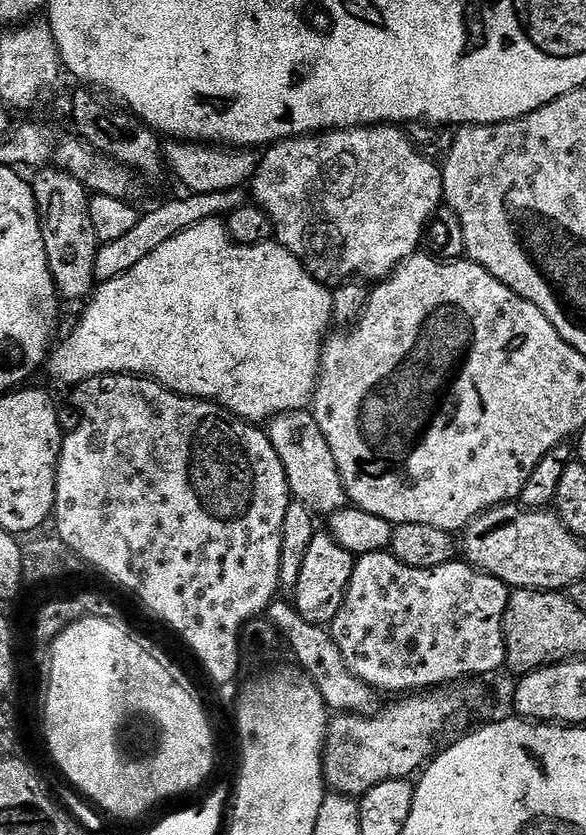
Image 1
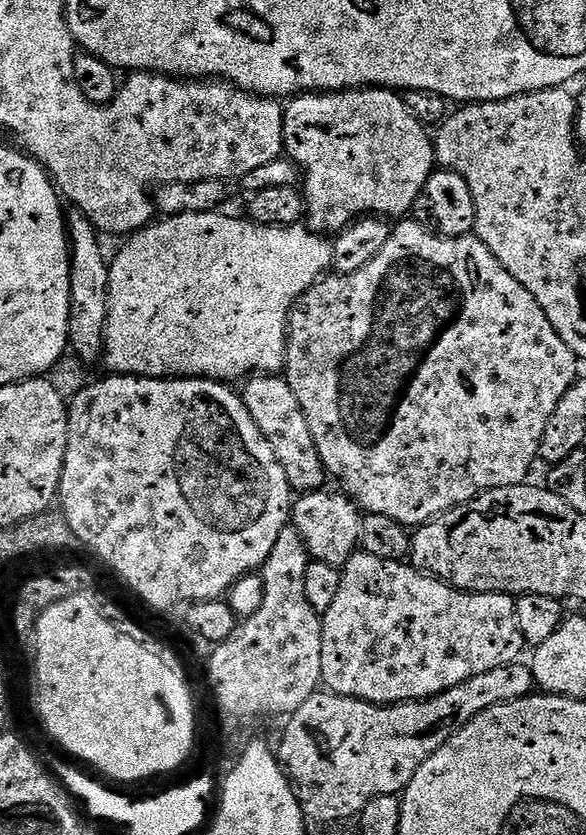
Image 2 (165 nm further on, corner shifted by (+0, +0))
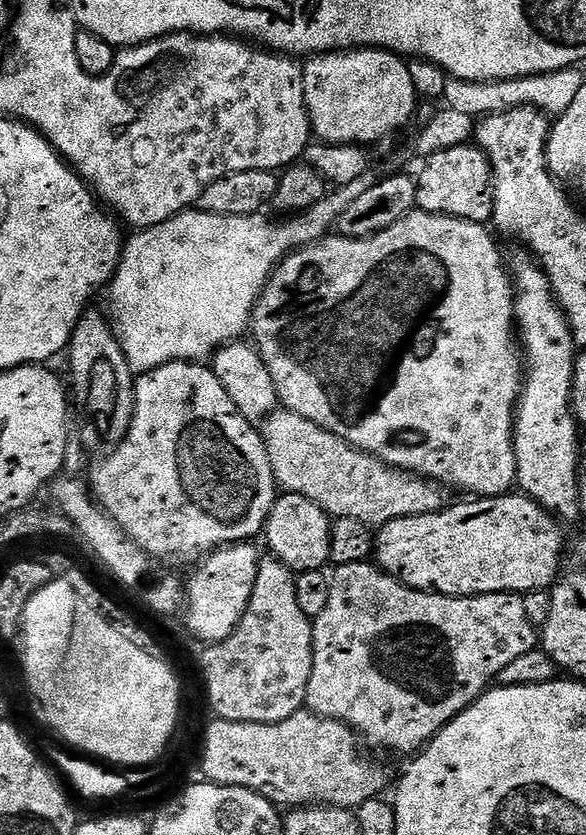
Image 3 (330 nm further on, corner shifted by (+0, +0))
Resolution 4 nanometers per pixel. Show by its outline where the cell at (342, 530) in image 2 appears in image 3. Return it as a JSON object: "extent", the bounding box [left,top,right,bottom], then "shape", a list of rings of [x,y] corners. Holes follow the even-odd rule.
{"extent":[264,492,332,571],"shape":[[[287,492],[279,495],[272,505],[265,524],[264,538],[267,538],[273,550],[271,553],[293,571],[321,571],[330,560],[332,527],[331,517],[324,508],[304,495]]]}

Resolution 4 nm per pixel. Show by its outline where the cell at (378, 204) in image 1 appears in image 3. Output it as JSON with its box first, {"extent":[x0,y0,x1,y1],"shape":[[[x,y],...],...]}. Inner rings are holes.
{"extent":[303,48,416,144],"shape":[[[349,48],[313,55],[307,63],[303,65],[304,101],[317,141],[380,144],[411,122],[416,112],[416,80],[395,52],[387,48]]]}

